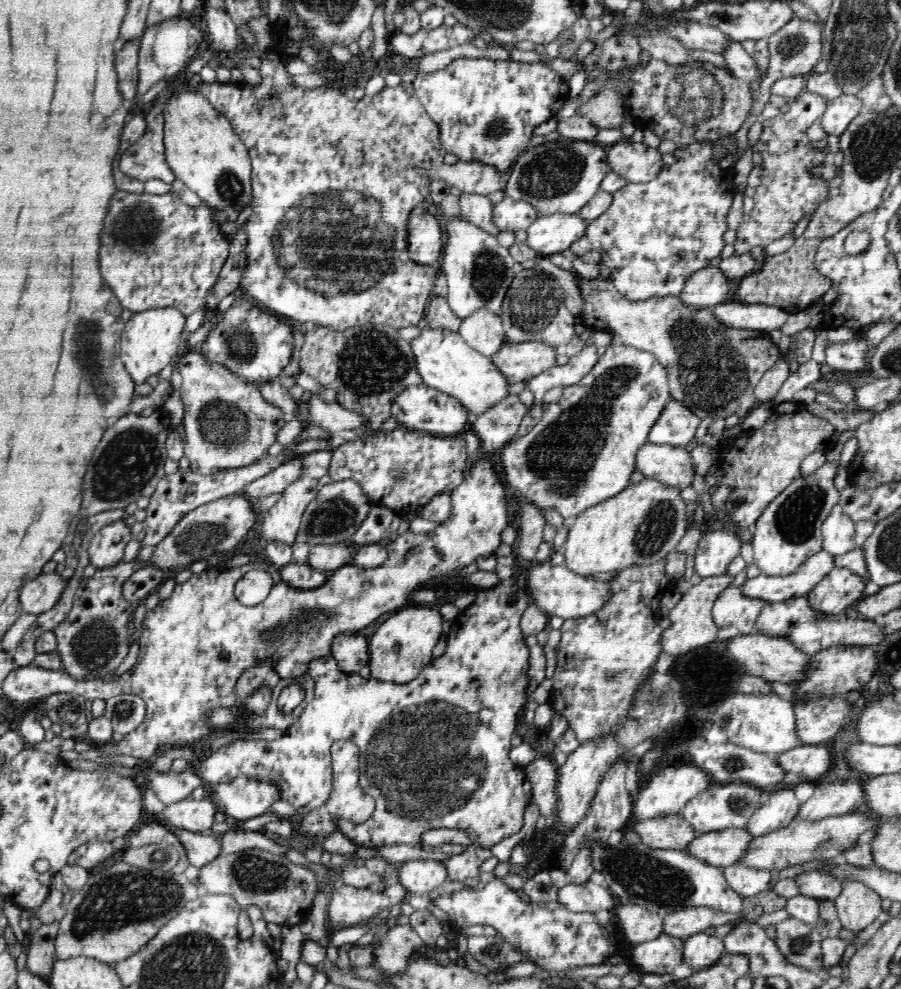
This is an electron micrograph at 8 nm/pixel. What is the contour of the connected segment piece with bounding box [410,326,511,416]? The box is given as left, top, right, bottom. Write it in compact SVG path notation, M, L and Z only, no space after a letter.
M424 327L420 335L411 340L414 360L422 382L432 388L457 398L476 416L509 396L510 383L492 363L491 357L474 350L459 332L445 328Z

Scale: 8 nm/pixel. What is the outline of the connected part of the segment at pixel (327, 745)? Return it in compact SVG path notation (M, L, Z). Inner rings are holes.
M511 579L501 580L496 586L488 589L481 589L477 592L476 599L466 609L461 610L456 618L452 621L452 627L448 636L448 644L446 644L445 652L434 657L426 668L418 674L418 678L407 682L406 684L394 684L384 680L376 680L372 677L363 678L358 674L346 673L340 670L337 665L337 660L332 657L322 657L310 660L307 673L314 679L314 698L304 707L301 715L291 724L289 729L284 731L279 740L268 741L264 739L238 739L231 741L228 744L222 745L215 753L210 756L201 757L198 769L194 773L201 778L204 778L208 783L213 785L228 783L237 777L252 777L254 779L268 780L276 783L281 792L281 799L290 802L299 814L306 814L314 808L324 806L328 796L331 793L333 785L332 767L331 767L331 746L339 740L354 741L359 748L359 782L362 790L375 798L375 810L368 820L363 823L352 823L350 820L338 819L337 830L345 834L358 847L376 848L379 846L394 846L399 844L409 844L422 850L447 853L448 855L456 855L457 853L466 850L466 844L443 844L440 847L427 847L421 841L422 833L425 830L435 829L438 827L455 828L466 831L469 834L471 844L476 844L480 848L492 848L498 842L502 842L504 838L518 833L522 828L524 820L524 809L530 802L532 794L532 783L529 782L526 773L526 765L516 765L508 758L512 744L510 739L516 731L518 724L518 715L523 714L527 702L528 692L528 660L530 658L530 649L526 646L525 635L521 630L521 618L524 610L530 604L530 596L526 594L524 588L520 588L518 584ZM515 594L516 600L513 605L508 605L508 597Z

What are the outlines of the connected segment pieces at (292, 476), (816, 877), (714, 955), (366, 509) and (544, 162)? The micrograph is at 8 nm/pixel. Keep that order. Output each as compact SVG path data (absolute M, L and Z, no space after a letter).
M296 458L288 459L266 476L254 480L242 495L248 500L256 502L260 498L266 498L272 494L284 493L284 489L296 482L296 478L300 474L302 474L302 461Z
M823 869L805 871L795 878L800 894L817 899L835 901L842 890L842 883Z
M702 932L683 940L683 962L696 972L715 966L725 953L723 939L714 935Z
M352 480L332 481L319 490L316 498L306 508L297 535L297 542L308 543L312 547L322 544L348 543L361 528L362 522L374 507L370 498L366 497L362 486Z
M560 138L529 148L515 160L503 189L505 196L530 203L539 215L578 213L599 191L611 168L607 164L607 147L595 142L568 141Z

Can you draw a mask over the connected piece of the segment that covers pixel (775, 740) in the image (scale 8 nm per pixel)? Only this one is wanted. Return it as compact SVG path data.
M776 693L772 694L734 694L732 700L722 702L714 714L712 722L721 726L731 743L753 750L757 753L788 752L800 745L796 735L796 715L794 704Z

